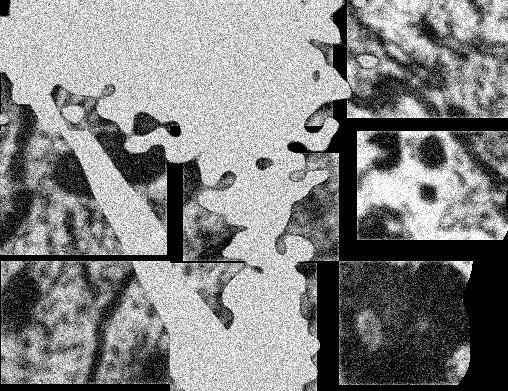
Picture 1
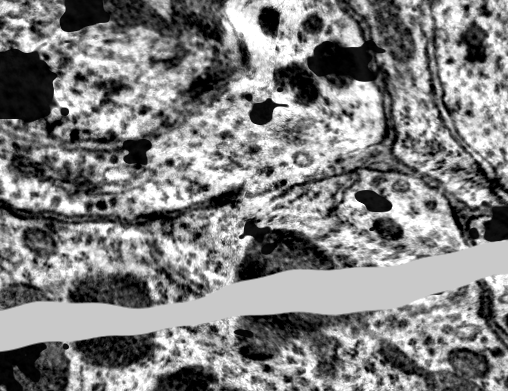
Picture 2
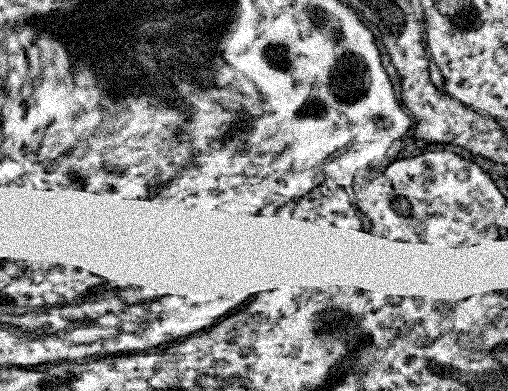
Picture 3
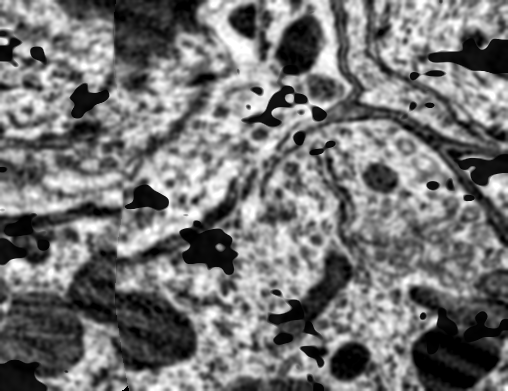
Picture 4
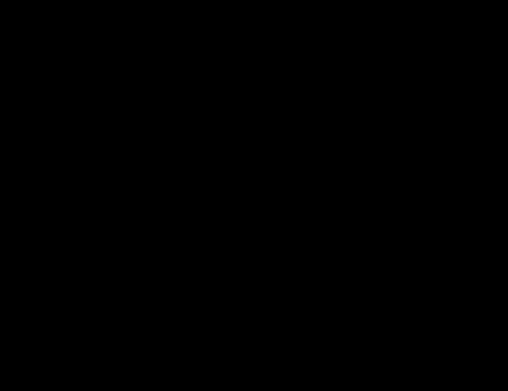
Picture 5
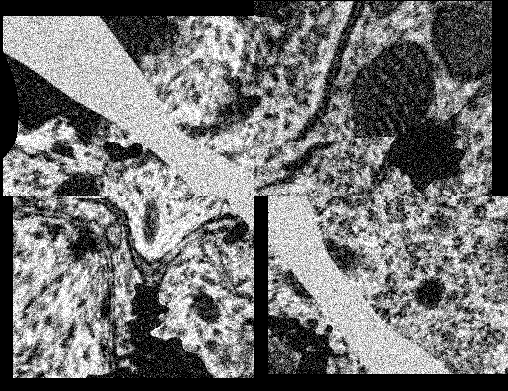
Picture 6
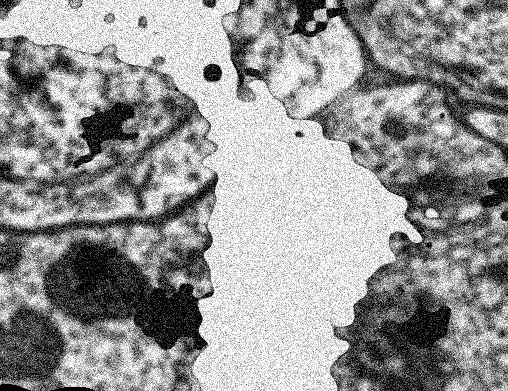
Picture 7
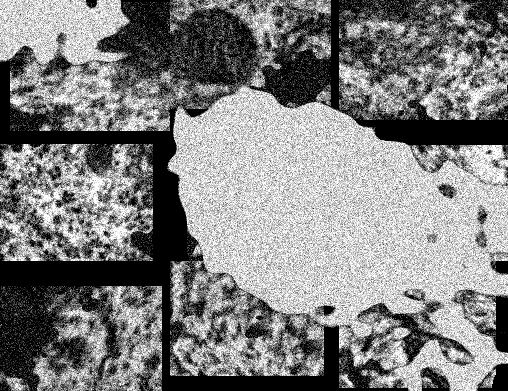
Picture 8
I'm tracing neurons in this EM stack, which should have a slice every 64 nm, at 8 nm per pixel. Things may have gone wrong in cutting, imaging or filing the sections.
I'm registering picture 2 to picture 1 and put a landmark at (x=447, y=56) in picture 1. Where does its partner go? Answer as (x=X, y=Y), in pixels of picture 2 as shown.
(x=416, y=31)

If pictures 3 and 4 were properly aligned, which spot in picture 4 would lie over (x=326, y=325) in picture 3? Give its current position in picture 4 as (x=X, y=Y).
(x=299, y=258)

